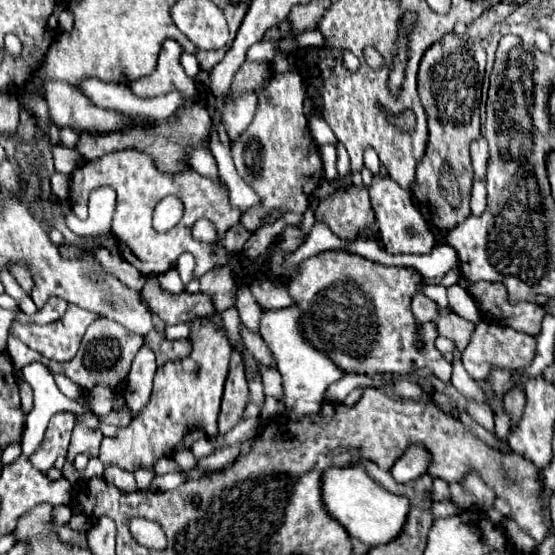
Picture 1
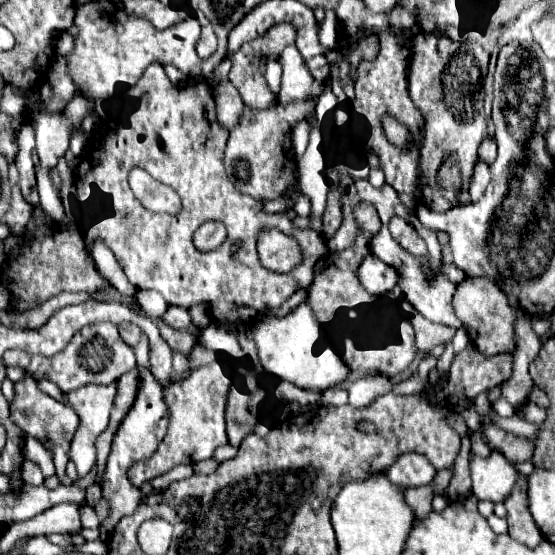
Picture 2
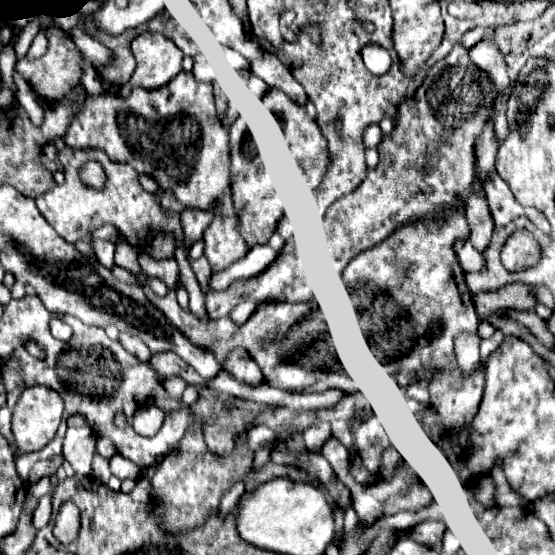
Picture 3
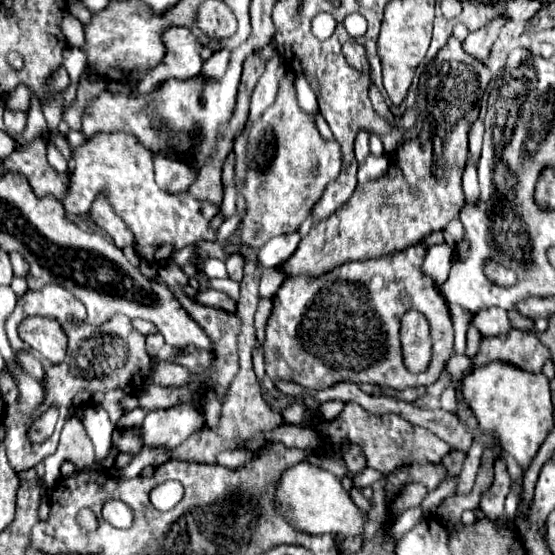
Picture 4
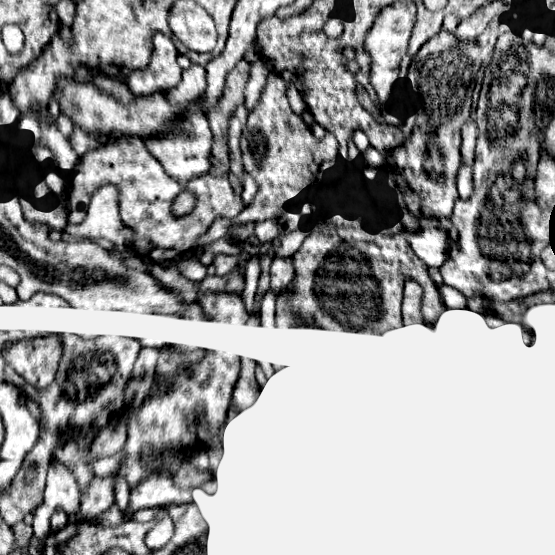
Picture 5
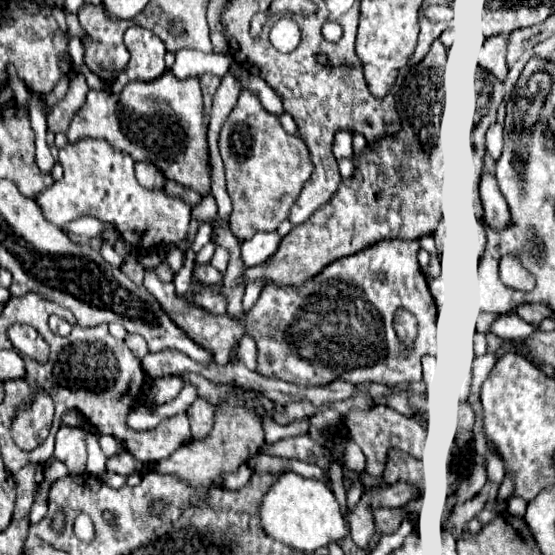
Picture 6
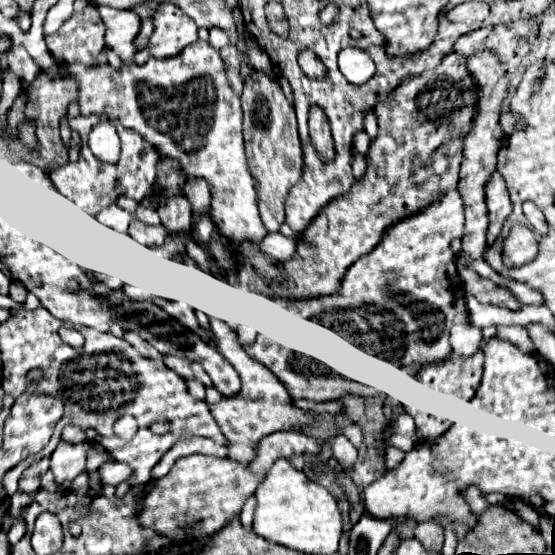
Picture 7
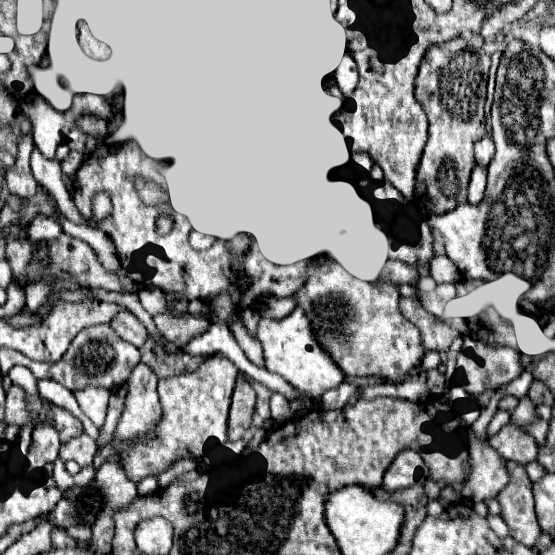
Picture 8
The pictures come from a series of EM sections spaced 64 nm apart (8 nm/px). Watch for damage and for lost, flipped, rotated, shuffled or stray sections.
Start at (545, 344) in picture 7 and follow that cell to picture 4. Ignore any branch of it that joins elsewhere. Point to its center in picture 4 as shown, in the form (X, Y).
(492, 321)

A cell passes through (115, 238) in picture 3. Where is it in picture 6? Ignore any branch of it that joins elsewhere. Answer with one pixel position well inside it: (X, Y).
(85, 226)

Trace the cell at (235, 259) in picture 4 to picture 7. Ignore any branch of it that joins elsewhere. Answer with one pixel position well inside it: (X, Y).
(204, 102)

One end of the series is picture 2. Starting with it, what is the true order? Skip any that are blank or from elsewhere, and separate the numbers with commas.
2, 8, 1, 5, 4, 6, 3, 7

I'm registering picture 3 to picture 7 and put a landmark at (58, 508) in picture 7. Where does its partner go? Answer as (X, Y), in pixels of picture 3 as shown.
(77, 494)

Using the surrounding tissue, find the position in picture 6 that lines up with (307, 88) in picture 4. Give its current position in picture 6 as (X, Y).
(275, 95)

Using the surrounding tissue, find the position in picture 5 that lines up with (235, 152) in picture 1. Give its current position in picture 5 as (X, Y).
(239, 148)

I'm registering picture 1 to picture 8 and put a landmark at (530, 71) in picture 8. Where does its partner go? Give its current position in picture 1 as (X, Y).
(522, 66)

